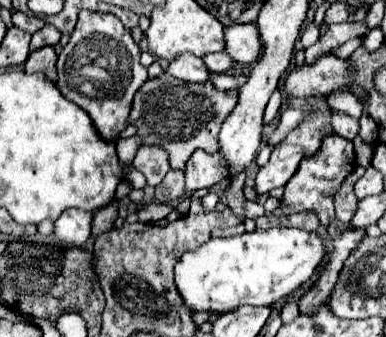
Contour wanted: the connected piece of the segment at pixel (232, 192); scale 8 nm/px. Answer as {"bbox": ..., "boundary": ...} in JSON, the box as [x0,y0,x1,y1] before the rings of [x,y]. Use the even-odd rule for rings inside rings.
{"bbox":[225,172,247,218],"boundary":[[[239,172],[239,176],[235,176],[235,180],[231,180],[229,188],[225,190],[225,198],[227,198],[227,206],[233,208],[235,214],[239,214],[243,218],[243,204],[247,202],[243,196],[243,182],[245,182],[245,174]]]}

